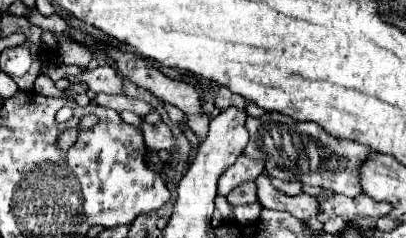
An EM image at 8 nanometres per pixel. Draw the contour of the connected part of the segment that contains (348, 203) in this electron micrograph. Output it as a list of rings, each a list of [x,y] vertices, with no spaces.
[[[334,195],[328,199],[318,199],[320,207],[322,207],[322,221],[330,219],[330,217],[344,217],[344,219],[358,219],[362,215],[370,215],[370,217],[382,217],[386,213],[390,213],[390,203],[378,203],[368,195],[358,195],[358,197],[344,197],[344,195]]]

